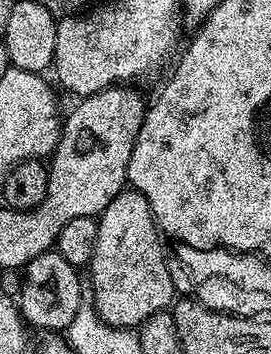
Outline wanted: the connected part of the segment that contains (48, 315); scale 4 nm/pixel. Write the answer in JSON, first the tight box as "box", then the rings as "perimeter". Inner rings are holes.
{"box":[16,252,84,332],"perimeter":[[[47,252],[36,256],[24,268],[22,278],[22,295],[16,298],[16,305],[25,321],[38,330],[62,332],[72,324],[72,316],[84,304],[84,282],[78,279],[79,267],[68,264],[64,256],[56,252]],[[31,322],[31,323],[30,323]]]}

